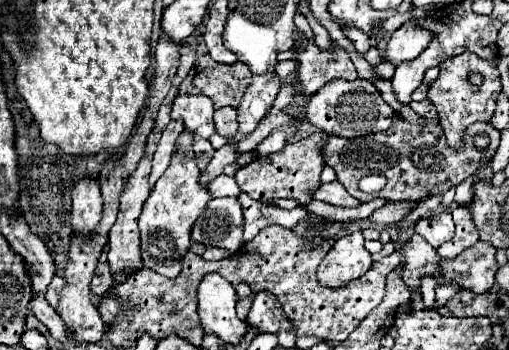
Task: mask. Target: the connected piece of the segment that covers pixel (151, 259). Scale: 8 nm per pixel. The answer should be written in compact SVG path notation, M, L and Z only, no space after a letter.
M182 132L176 140L176 152L170 162L170 168L156 182L150 198L144 202L140 214L140 232L142 232L142 262L146 268L166 276L176 278L182 270L182 258L190 250L190 230L196 218L206 208L210 196L208 190L202 188L200 168L196 166L192 152L192 134Z

